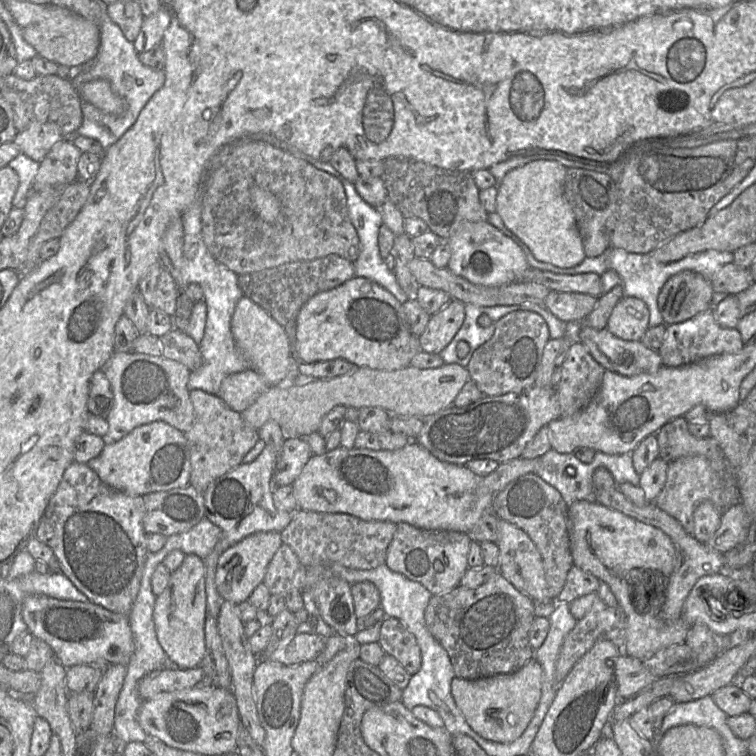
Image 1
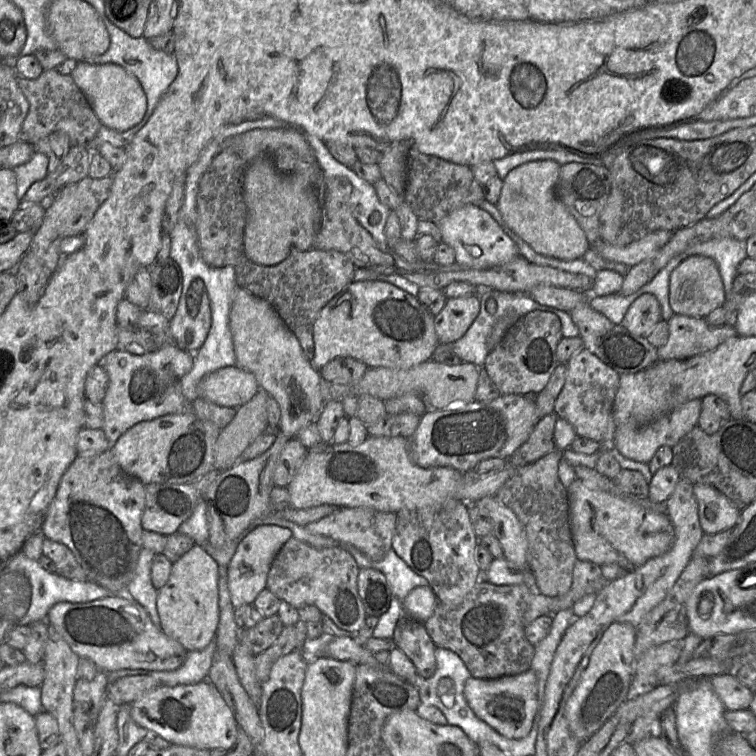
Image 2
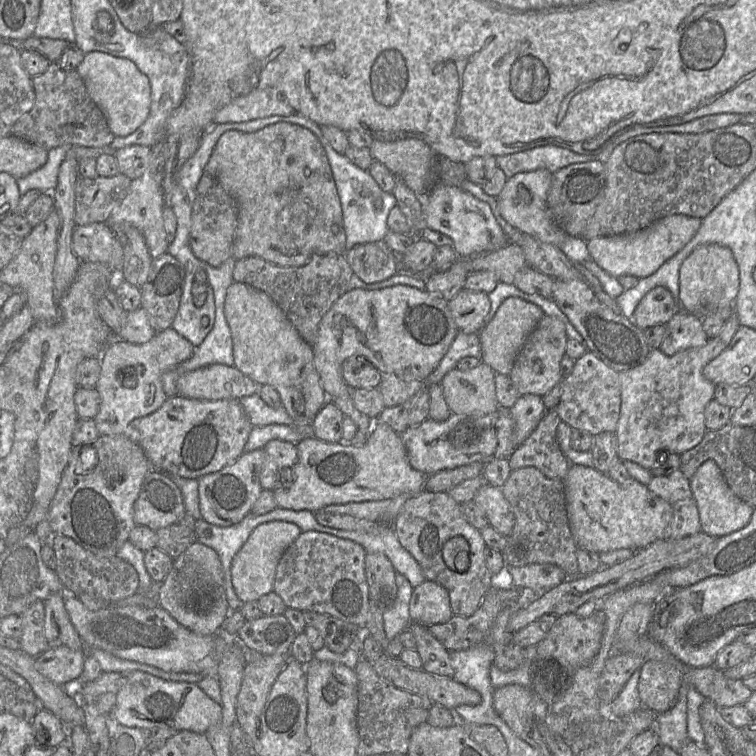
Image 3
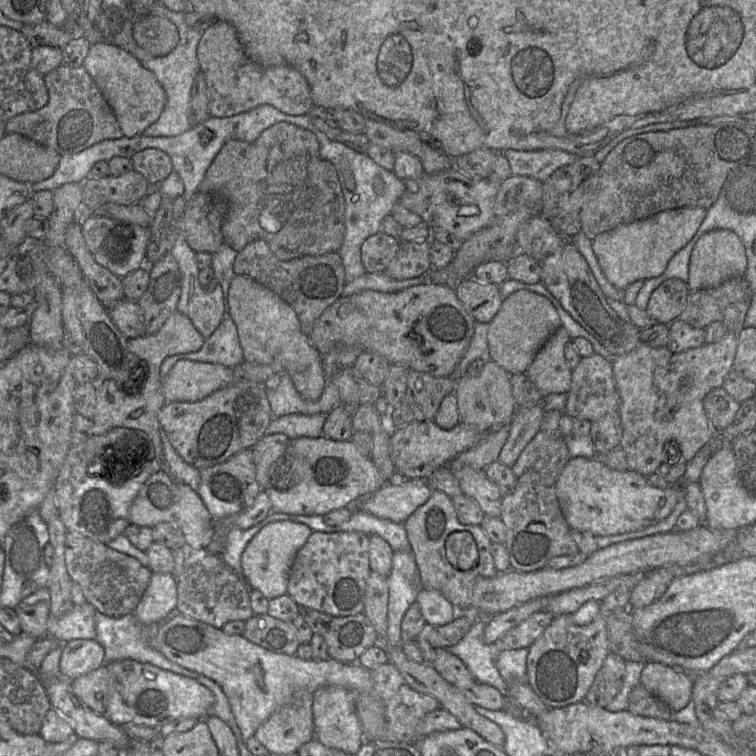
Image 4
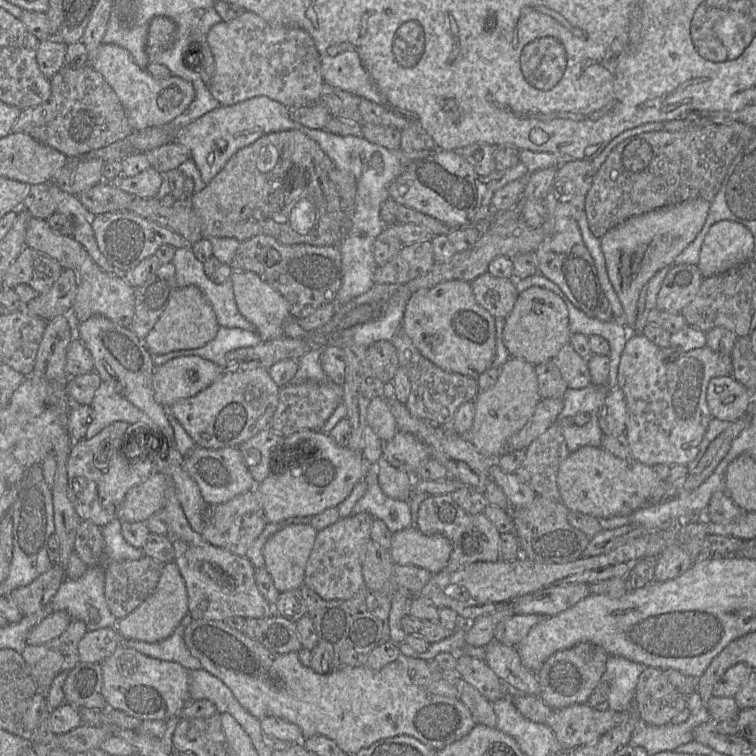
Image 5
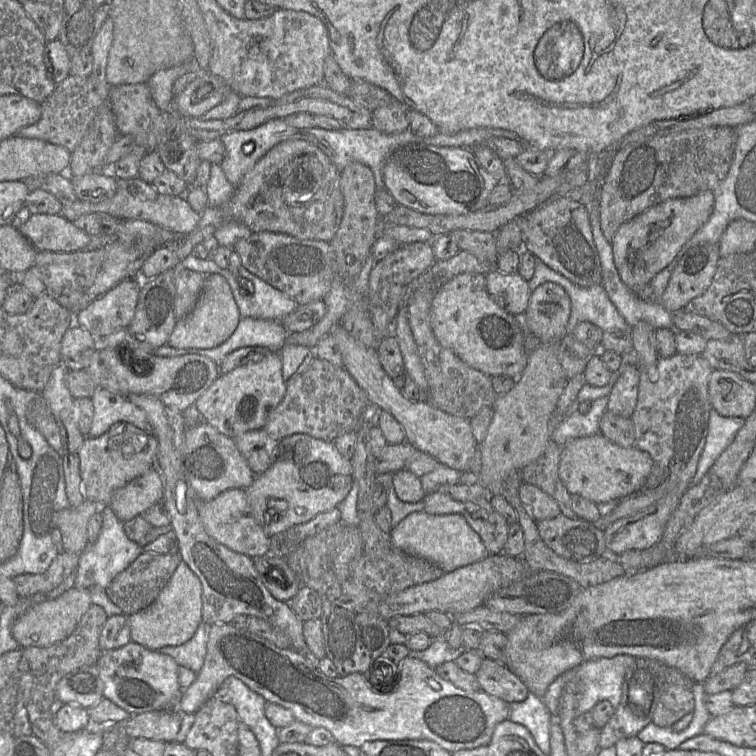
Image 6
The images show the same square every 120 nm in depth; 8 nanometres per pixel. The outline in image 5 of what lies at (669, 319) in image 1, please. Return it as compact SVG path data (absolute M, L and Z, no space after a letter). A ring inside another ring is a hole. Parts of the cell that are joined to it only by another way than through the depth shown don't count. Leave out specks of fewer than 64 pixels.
M722 220L708 231L697 264L703 278L707 278L752 259L754 237L741 223Z

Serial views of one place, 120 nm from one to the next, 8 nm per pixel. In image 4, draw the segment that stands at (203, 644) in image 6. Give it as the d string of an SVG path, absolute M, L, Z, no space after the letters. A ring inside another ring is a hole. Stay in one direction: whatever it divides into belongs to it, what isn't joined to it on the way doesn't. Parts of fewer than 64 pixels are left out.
M97 610L94 614L94 622L96 627L95 640L104 648L105 664L119 660L134 660L143 663L150 663L159 668L195 680L198 679L199 674L197 672L188 670L174 662L171 662L151 646L151 639L154 638L158 631L158 624L142 624L133 614L115 618L103 613L99 614Z

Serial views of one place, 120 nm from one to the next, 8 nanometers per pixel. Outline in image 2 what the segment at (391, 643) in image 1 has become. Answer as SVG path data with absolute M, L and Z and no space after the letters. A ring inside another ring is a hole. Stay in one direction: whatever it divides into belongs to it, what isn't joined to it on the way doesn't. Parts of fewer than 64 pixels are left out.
M405 614L398 620L392 636L396 648L403 651L415 666L416 673L424 679L436 671L436 645L424 623Z

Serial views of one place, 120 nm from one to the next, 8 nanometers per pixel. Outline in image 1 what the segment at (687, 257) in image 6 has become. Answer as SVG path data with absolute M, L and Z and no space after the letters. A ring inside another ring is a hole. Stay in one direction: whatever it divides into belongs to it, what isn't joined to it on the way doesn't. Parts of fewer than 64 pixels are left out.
M621 297L605 328L620 339L640 340L649 328L649 309L646 303L635 297Z

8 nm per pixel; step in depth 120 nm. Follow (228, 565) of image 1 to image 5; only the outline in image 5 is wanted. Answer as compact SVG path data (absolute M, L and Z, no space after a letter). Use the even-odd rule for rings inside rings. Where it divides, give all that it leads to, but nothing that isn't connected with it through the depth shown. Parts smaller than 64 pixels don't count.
M291 524L265 543L264 567L280 593L297 590L304 584L306 564L317 532L310 524Z

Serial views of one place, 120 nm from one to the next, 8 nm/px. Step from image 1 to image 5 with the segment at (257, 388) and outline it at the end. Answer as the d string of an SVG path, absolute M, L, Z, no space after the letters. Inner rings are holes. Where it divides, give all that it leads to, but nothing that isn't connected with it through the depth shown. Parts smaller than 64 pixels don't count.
M181 356L157 367L152 378L154 397L164 407L190 398L223 374L216 363L199 356Z

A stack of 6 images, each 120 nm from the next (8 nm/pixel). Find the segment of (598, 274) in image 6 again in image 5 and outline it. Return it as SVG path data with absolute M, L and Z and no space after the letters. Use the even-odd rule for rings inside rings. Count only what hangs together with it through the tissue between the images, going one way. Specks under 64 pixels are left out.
M570 219L565 230L546 236L539 244L535 255L538 259L539 273L555 283L572 305L590 318L600 321L614 319L611 306L601 288L595 263L583 242L577 221Z

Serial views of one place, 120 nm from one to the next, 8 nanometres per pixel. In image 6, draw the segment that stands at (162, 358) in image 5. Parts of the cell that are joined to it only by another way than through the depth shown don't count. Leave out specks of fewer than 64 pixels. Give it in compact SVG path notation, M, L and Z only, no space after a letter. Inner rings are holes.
M246 317L241 318L237 328L226 341L214 348L174 348L165 344L155 349L155 355L175 357L195 354L219 363L230 352L247 346L260 346L270 351L280 351L286 344L288 333L279 321Z

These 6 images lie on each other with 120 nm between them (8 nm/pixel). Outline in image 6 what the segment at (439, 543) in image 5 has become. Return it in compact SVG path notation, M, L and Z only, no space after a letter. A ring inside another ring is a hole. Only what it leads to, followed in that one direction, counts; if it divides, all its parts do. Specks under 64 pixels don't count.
M424 511L406 516L390 533L391 546L403 552L425 558L445 572L475 563L488 554L477 532L460 514L431 515Z

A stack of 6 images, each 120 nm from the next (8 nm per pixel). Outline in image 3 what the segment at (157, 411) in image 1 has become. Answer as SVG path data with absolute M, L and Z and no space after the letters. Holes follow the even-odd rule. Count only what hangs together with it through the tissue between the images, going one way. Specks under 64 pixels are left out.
M172 327L159 331L148 342L135 344L121 339L113 339L100 356L101 372L96 384L96 391L100 396L99 410L94 417L94 423L100 435L125 435L138 443L139 434L131 423L157 411L169 398L163 390L162 374L174 369L180 363L189 359L195 347Z

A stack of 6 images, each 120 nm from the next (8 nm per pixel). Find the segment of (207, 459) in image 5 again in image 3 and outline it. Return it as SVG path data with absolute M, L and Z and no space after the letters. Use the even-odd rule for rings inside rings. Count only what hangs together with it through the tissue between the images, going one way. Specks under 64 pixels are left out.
M262 449L243 452L232 464L217 472L201 476L198 479L201 519L213 525L227 527L247 516L262 491L260 473L264 458Z

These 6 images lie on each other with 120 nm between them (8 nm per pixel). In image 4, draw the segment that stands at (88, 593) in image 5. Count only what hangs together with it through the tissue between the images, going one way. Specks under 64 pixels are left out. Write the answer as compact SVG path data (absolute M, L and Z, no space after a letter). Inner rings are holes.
M85 602L83 604L74 605L73 608L61 618L49 617L48 623L47 623L48 636L58 640L62 644L62 651L63 651L63 646L72 640L95 639L95 636L96 636L96 627L95 627L95 622L94 622L95 613L96 613L96 608L90 603Z

